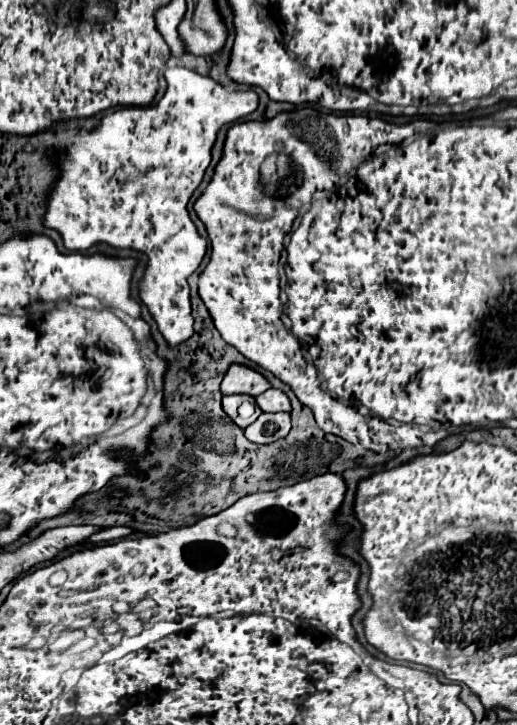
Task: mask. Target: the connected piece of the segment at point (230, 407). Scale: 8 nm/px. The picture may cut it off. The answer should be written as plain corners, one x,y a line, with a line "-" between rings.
231,394
231,396
223,396
223,410
227,412
227,416
229,416
239,428
247,428
249,424
253,424
253,418
257,418
257,416
261,414
261,410
257,408
257,412
255,412
251,418
243,420
243,418
237,414
237,408
239,408
241,402
245,402
245,400
255,402
255,398
253,398
253,396
247,396
247,394

